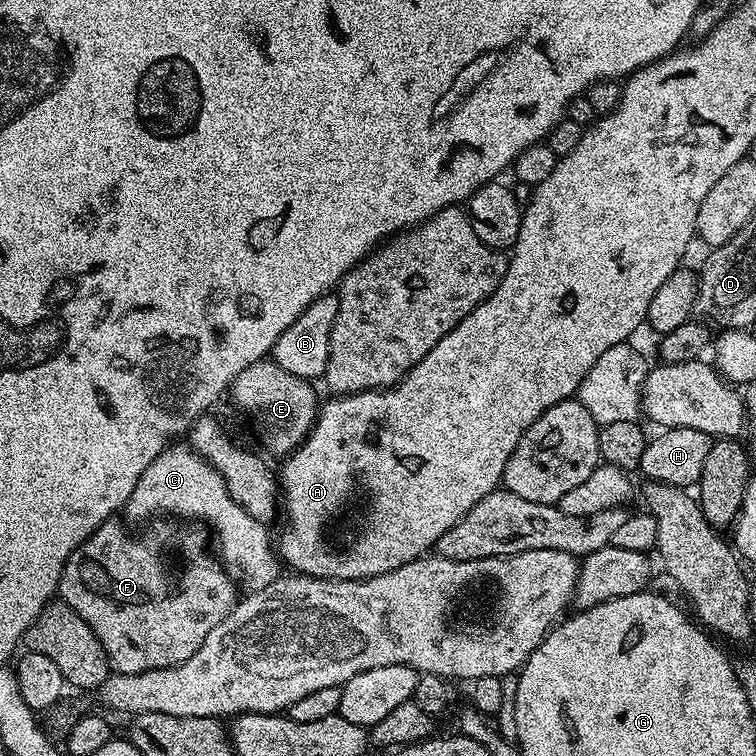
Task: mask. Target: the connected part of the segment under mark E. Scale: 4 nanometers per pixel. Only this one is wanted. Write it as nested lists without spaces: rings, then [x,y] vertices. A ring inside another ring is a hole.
[[[265,358],[246,366],[246,370],[234,378],[230,397],[252,419],[252,428],[261,446],[277,458],[283,458],[289,456],[316,425],[316,387],[313,381],[298,378],[298,374],[289,374],[272,359]]]

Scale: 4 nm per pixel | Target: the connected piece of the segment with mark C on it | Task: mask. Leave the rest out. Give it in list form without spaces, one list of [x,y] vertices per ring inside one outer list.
[[[180,442],[173,443],[171,446],[162,450],[162,454],[158,454],[158,458],[154,458],[154,462],[150,462],[150,466],[146,466],[146,471],[142,473],[142,478],[138,478],[138,486],[134,486],[134,494],[130,494],[128,503],[122,509],[123,515],[128,515],[129,521],[144,520],[151,521],[153,518],[163,517],[169,512],[169,517],[179,518],[184,522],[198,522],[201,520],[204,524],[212,527],[212,532],[216,535],[214,544],[220,547],[218,551],[219,559],[222,561],[229,576],[235,578],[241,585],[252,584],[248,586],[256,586],[269,584],[278,579],[282,575],[282,564],[278,559],[274,546],[268,542],[268,532],[263,523],[254,519],[250,514],[246,514],[238,502],[234,502],[234,498],[230,494],[230,490],[226,490],[226,481],[222,478],[222,474],[218,474],[218,470],[214,470],[198,455],[193,452],[191,447],[180,445]]]

